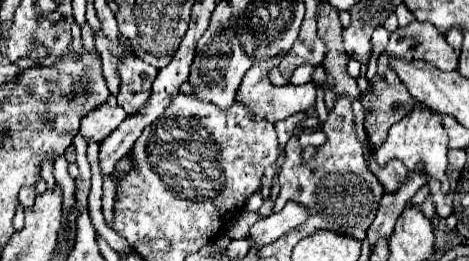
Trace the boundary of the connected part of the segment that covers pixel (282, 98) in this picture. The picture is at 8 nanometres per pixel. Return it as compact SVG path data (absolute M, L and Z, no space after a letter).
M276 55L274 59L272 59L272 57L270 57L270 59L264 59L264 61L256 59L254 65L252 65L252 67L248 69L248 73L244 75L242 85L240 85L240 91L238 91L238 95L236 95L236 101L248 105L248 109L254 111L254 115L272 119L272 123L276 123L276 121L280 121L280 119L286 119L286 117L294 115L294 113L308 111L308 109L312 109L314 103L316 103L317 88L313 82L301 86L295 86L289 83L282 87L274 86L270 83L268 73L270 73L272 67L276 67L276 65L280 63L280 59L282 59L282 55Z

